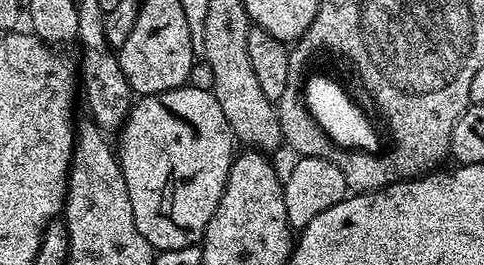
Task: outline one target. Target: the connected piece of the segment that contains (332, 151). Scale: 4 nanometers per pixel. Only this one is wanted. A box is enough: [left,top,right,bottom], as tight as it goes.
[276,65,384,193]

